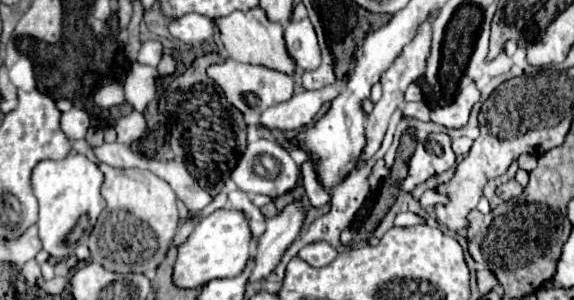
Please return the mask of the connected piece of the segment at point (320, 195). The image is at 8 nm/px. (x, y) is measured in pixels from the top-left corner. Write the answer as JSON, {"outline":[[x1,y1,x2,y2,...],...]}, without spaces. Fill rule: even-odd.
{"outline":[[307,159,301,166,303,187,309,203,313,207,323,207,330,203,330,196,319,185,311,162]]}

